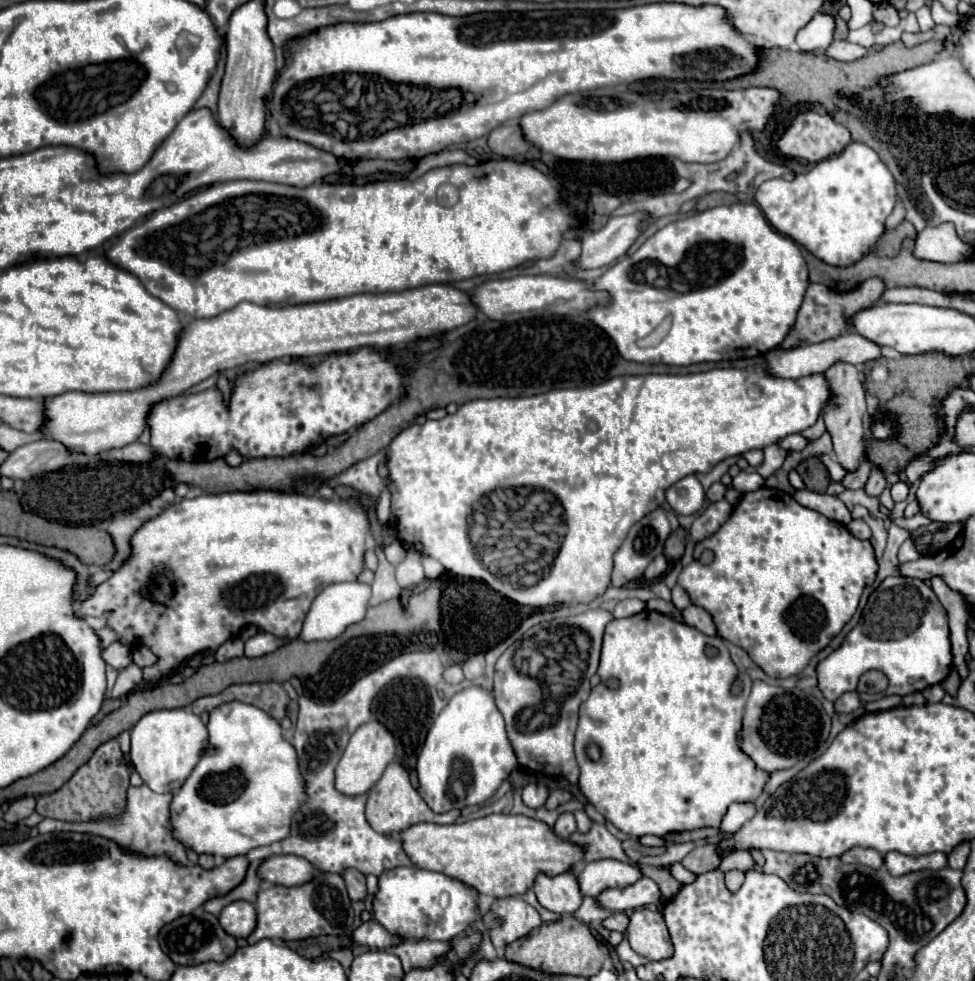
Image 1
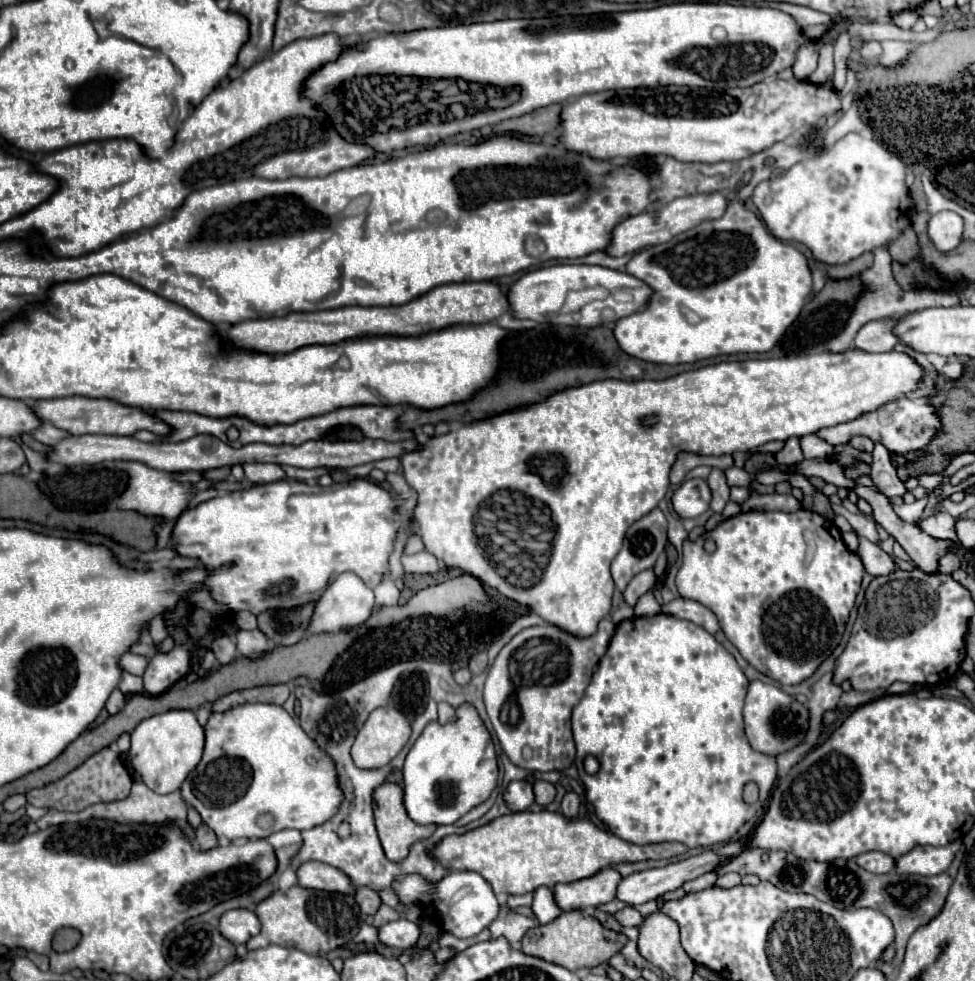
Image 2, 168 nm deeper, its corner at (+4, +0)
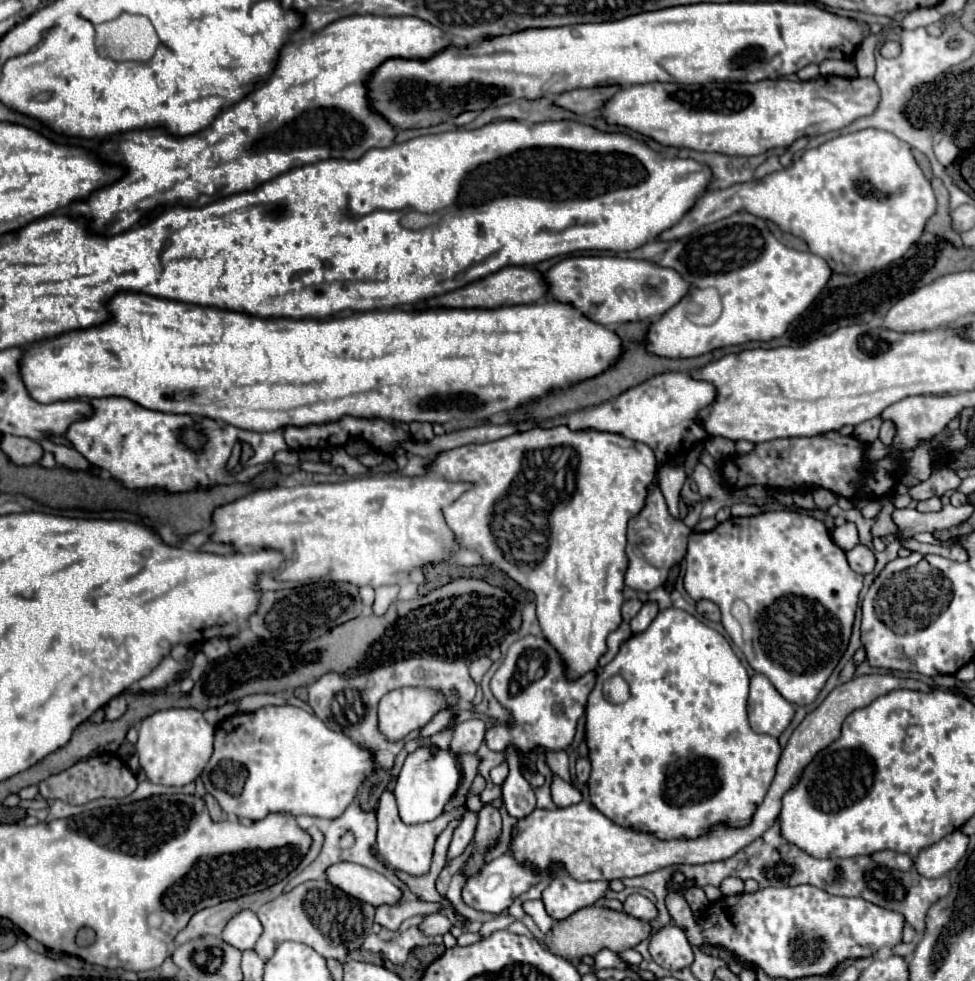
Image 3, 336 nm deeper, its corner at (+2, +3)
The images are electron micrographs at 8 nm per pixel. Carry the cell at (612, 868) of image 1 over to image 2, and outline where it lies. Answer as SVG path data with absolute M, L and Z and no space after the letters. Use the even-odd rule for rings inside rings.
M606 868L592 878L584 878L570 884L556 884L552 888L554 902L562 912L596 908L616 898L616 886L620 882L620 874L614 868Z

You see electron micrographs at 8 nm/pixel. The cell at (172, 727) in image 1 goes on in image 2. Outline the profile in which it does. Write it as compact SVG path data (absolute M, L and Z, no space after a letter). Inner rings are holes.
M168 710L142 720L132 732L132 748L128 754L136 774L148 788L160 794L174 792L186 776L196 768L204 750L204 728L198 724L192 710Z

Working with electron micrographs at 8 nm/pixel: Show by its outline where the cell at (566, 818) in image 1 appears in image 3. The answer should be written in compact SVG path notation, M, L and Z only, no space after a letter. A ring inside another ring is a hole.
M578 759L576 763L576 783L586 783L588 781L588 775L590 775L590 763L588 759Z

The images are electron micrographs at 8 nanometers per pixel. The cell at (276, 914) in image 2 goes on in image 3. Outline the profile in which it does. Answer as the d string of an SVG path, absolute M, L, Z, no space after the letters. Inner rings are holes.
M306 881L292 891L264 903L258 909L258 919L264 925L264 933L258 939L254 951L262 959L270 959L282 941L298 941L312 947L326 959L334 957L342 961L350 951L362 945L366 933L372 929L374 907L346 895L328 881Z

